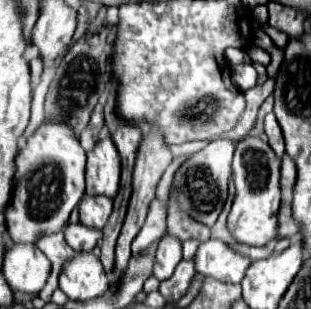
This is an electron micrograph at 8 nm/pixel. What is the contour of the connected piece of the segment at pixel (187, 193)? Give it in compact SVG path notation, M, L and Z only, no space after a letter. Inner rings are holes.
M213 140L203 150L193 154L175 174L173 184L177 188L177 200L179 200L181 210L185 210L191 218L195 218L207 226L215 224L215 220L227 200L233 150L235 150L233 140Z

